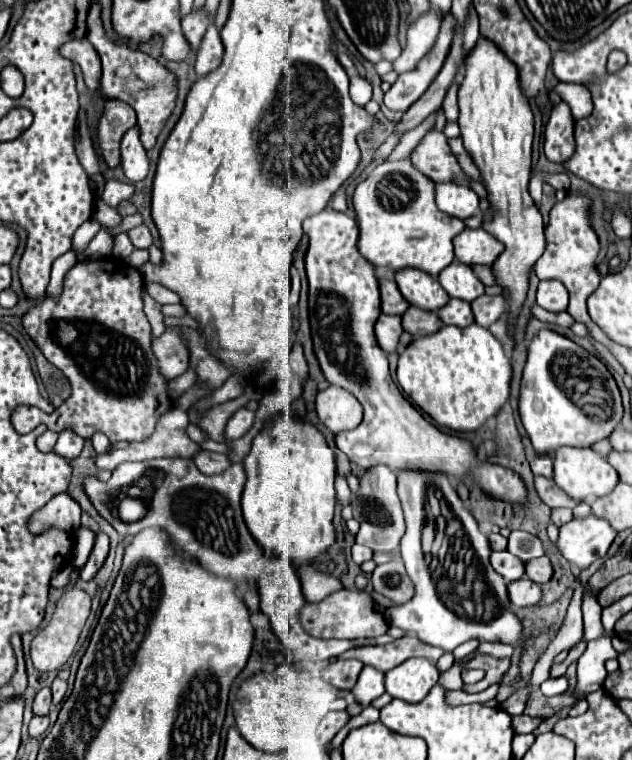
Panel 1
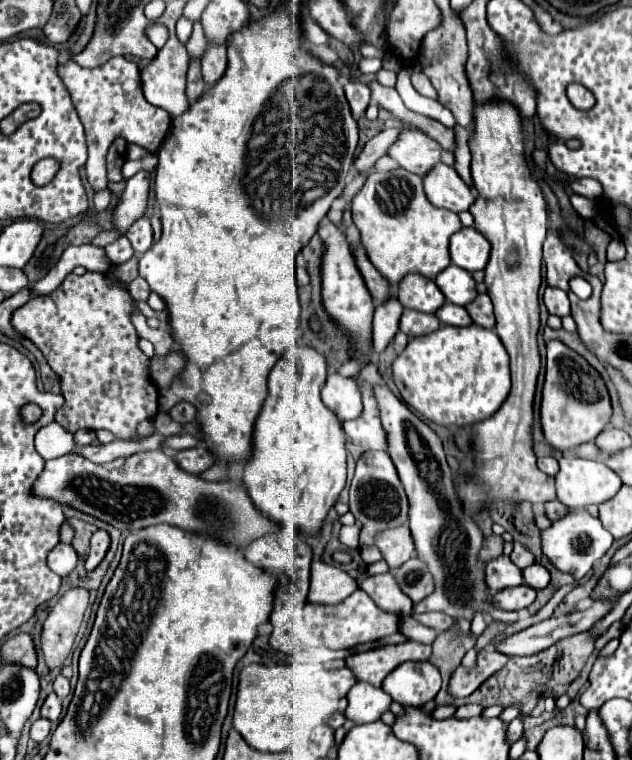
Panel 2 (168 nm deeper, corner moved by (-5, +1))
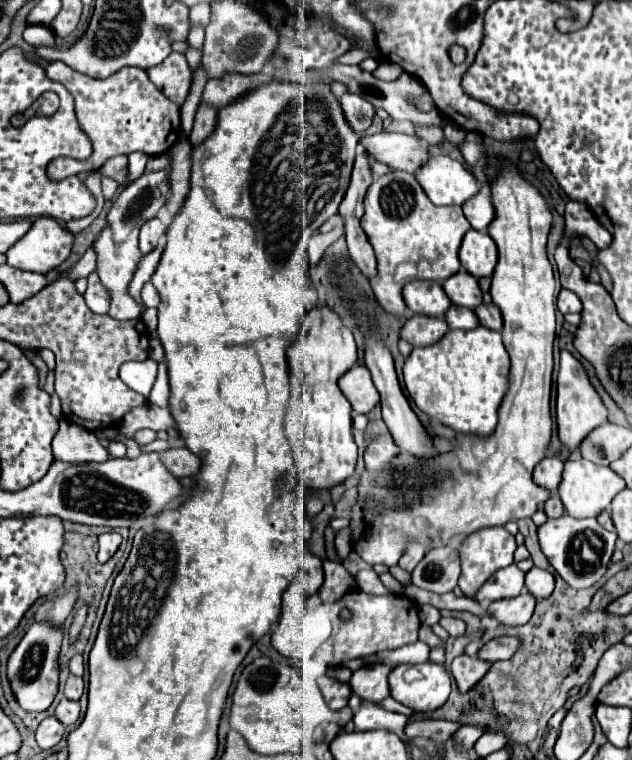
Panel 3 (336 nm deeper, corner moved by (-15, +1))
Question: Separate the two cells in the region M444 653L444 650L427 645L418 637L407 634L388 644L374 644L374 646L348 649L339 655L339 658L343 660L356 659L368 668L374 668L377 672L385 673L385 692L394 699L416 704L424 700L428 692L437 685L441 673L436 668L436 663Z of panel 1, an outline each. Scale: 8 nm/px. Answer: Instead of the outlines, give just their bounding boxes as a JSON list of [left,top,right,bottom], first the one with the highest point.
[[339,634,444,673],[384,658,439,703]]

